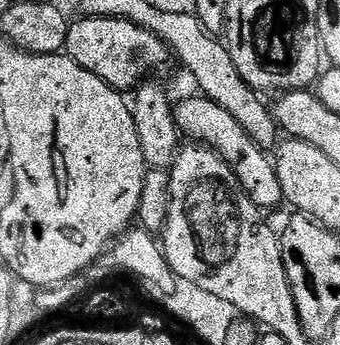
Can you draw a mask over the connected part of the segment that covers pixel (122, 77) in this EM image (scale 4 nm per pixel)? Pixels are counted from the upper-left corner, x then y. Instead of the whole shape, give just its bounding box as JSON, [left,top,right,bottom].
[64,16,171,92]

